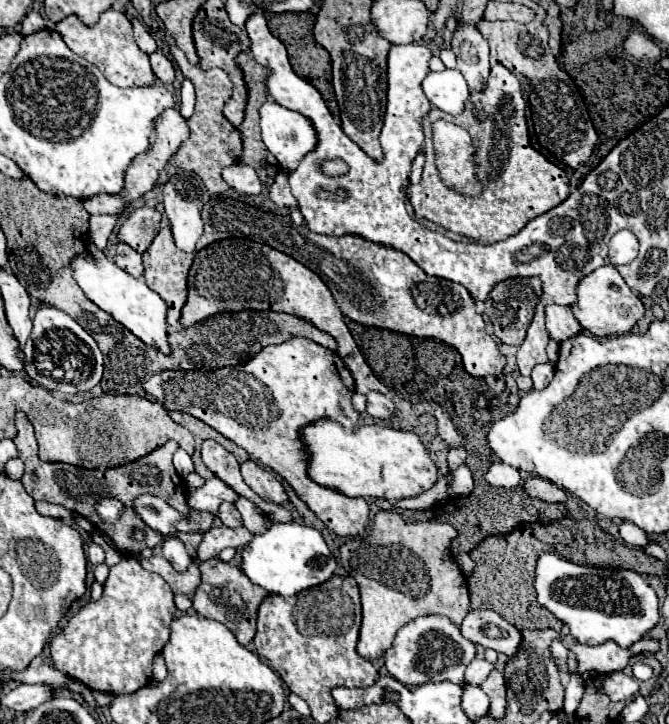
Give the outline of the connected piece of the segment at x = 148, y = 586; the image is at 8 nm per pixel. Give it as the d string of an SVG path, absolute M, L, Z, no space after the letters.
M123 556L119 564L111 566L109 576L103 584L101 598L89 600L71 616L67 626L51 638L49 652L53 666L61 670L65 676L85 684L91 690L107 692L107 694L129 694L137 692L145 684L151 682L153 658L169 640L169 624L175 616L177 608L173 604L173 592L169 584L155 572L147 572L135 556Z

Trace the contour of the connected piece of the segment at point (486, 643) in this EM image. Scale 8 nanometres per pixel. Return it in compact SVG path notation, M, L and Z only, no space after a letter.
M493 610L469 612L459 628L467 640L507 656L513 656L521 644L521 632Z

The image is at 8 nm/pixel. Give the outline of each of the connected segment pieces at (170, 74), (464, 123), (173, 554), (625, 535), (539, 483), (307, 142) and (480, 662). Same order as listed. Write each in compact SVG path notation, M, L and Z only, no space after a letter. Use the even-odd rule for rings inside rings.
M153 52L153 54L149 56L149 60L151 60L151 68L153 68L155 76L157 76L163 84L171 84L171 82L175 80L175 70L173 70L173 64L171 64L169 58L165 58L165 56L159 54L159 52Z
M497 60L491 62L491 72L485 90L471 92L461 114L451 116L439 108L433 108L421 120L421 124L425 136L424 153L427 162L421 182L405 188L409 204L413 206L417 218L425 218L445 230L467 236L477 244L495 244L499 240L505 240L507 236L517 234L527 222L567 200L569 180L559 166L551 164L537 150L531 148L521 84L515 74L509 72ZM439 118L465 128L473 138L473 144L477 148L475 176L483 186L481 194L465 196L443 184L435 164L435 148L431 140L431 124Z
M169 536L167 540L163 540L161 550L163 550L163 556L171 562L171 566L177 572L185 572L187 566L191 564L191 556L187 554L185 544L177 536Z
M621 522L621 524L619 524L619 534L621 534L621 538L623 538L627 544L631 544L631 546L643 548L645 544L651 542L649 536L647 536L639 526L635 526L635 524L631 524L631 522Z
M533 476L529 478L525 484L523 484L525 492L531 496L531 498L539 498L543 502L565 502L567 500L567 494L565 490L557 488L555 484L551 484L549 480L545 478L539 478L539 476Z
M271 100L259 108L261 138L267 150L277 158L281 170L293 172L295 164L315 148L315 128L299 116Z
M475 658L465 670L465 682L471 686L481 686L491 670L493 670L491 662L487 662L485 658Z

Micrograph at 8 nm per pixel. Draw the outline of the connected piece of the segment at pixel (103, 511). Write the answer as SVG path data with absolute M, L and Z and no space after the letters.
M105 498L105 500L101 500L101 502L95 504L95 510L97 510L97 514L99 514L105 522L117 522L119 516L123 514L125 506L123 506L117 498Z

